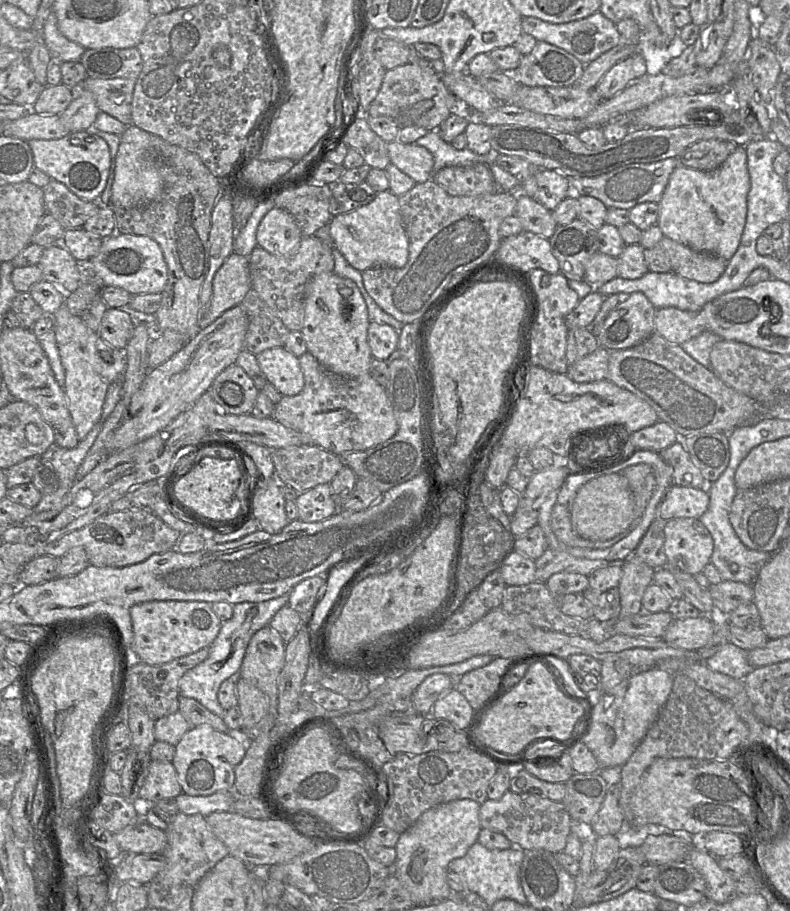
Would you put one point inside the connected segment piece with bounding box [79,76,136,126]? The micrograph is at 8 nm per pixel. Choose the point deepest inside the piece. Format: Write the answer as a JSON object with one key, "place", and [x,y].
{"place":[113,96]}

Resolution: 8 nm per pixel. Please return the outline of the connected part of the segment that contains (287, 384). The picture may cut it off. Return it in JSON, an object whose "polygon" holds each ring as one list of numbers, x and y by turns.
{"polygon":[[284,346,264,350,257,361,268,383,283,396,295,396,303,390,305,379,299,358]]}

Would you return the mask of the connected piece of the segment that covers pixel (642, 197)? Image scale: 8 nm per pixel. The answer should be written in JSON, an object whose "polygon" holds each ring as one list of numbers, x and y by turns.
{"polygon":[[667,158,650,164,631,164,594,178,567,178,571,190,579,196,590,196,600,200,608,209,631,210,634,206,661,201,669,177,679,165,678,158]]}

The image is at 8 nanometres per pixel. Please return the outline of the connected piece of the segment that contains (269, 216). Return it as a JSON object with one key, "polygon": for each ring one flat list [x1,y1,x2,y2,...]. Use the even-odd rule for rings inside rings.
{"polygon":[[276,206,263,217,256,232,258,245,276,256,290,256,295,253,302,238,294,217]]}

